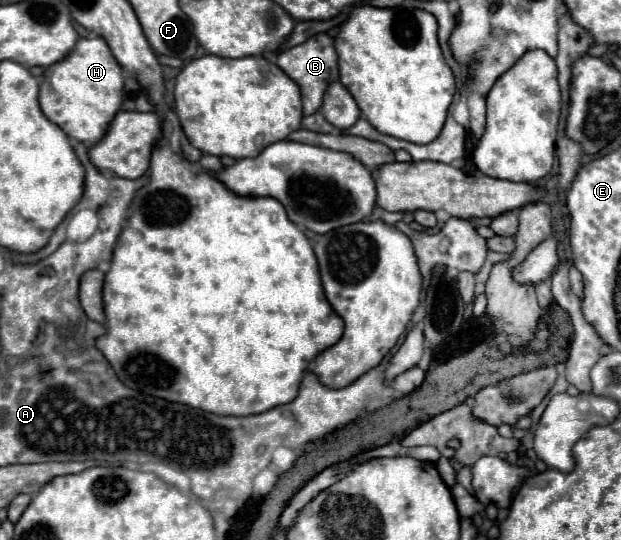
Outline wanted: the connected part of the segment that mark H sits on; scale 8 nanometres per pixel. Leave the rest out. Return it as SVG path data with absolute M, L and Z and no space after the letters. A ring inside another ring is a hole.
M80 38L68 58L46 68L44 82L40 84L40 108L44 116L50 122L58 124L70 138L80 140L90 146L96 144L100 136L104 136L104 128L108 128L108 124L112 122L112 116L120 112L122 96L124 96L124 70L116 62L108 44L102 38Z

